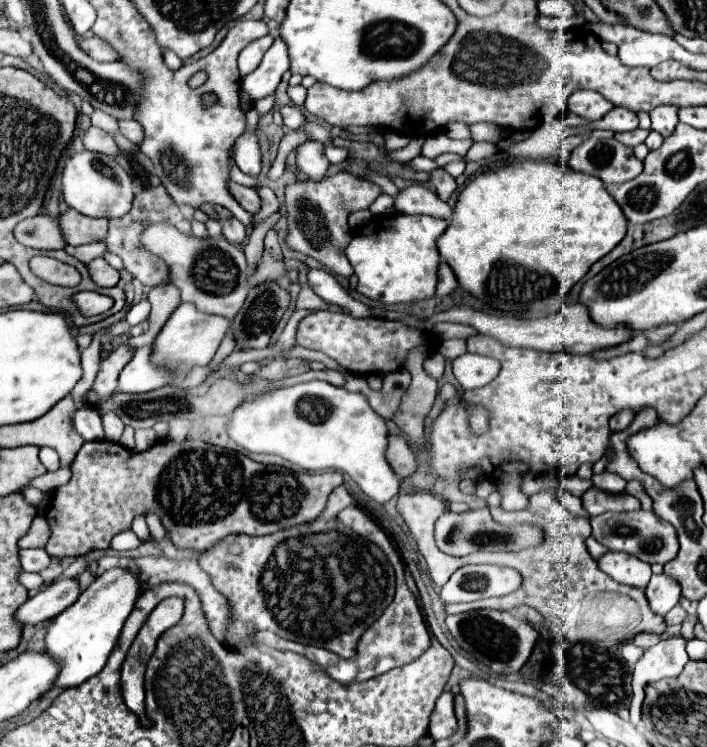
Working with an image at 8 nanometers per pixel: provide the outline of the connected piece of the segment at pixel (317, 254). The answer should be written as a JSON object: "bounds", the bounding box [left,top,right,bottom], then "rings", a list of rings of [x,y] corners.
{"bounds":[286,175,380,277],"rings":[[[334,175],[320,183],[312,183],[312,181],[292,183],[286,189],[286,211],[290,225],[286,243],[294,251],[314,257],[332,273],[340,277],[352,277],[354,271],[352,267],[348,267],[348,259],[344,259],[344,247],[348,245],[348,239],[352,239],[352,231],[348,227],[348,215],[352,211],[368,209],[378,195],[380,195],[378,185],[344,175]]]}

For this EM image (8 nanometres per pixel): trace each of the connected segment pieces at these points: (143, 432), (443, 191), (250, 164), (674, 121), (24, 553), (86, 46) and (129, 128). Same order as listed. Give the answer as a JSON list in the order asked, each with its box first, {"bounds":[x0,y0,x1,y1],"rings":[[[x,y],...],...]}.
[{"bounds":[136,429,156,451],"rings":[[[138,429],[136,431],[136,449],[138,451],[146,451],[148,447],[152,447],[154,439],[156,439],[154,429]]]},{"bounds":[436,169,456,201],"rings":[[[438,169],[436,171],[436,193],[440,193],[440,199],[448,201],[454,191],[456,191],[456,181],[444,169]]]},{"bounds":[234,131,262,175],"rings":[[[254,131],[242,133],[234,143],[234,161],[246,175],[258,175],[262,169],[260,141]]]},{"bounds":[650,107,678,137],"rings":[[[656,107],[650,111],[650,117],[652,117],[652,131],[660,133],[662,137],[668,137],[674,133],[676,125],[678,125],[678,109],[676,107]]]},{"bounds":[20,549,50,573],"rings":[[[20,549],[20,563],[24,571],[40,573],[50,567],[50,555],[44,549]]]},{"bounds":[78,37,118,61],"rings":[[[82,37],[78,39],[78,47],[96,61],[118,61],[116,51],[112,51],[112,47],[100,37]]]},{"bounds":[118,119,144,145],"rings":[[[122,119],[122,121],[118,121],[118,125],[120,125],[120,133],[126,137],[126,139],[130,139],[134,145],[138,145],[138,143],[142,143],[142,139],[144,139],[144,131],[142,131],[142,127],[136,123],[136,121],[126,121],[126,119]]]}]

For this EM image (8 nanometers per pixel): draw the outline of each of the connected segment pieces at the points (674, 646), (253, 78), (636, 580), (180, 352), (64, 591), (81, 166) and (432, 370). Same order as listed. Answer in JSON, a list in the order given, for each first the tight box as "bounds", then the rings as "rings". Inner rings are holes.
[{"bounds":[630,637,690,723],"rings":[[[668,637],[662,639],[656,647],[648,649],[642,659],[634,667],[632,675],[632,705],[630,705],[630,721],[638,723],[642,715],[642,701],[644,701],[644,687],[648,683],[660,681],[664,677],[676,677],[684,665],[690,661],[686,653],[686,637]]]},{"bounds":[242,39,290,99],"rings":[[[276,39],[272,47],[266,51],[262,63],[242,79],[242,91],[246,91],[252,99],[262,99],[276,91],[282,75],[290,69],[288,45],[284,39]],[[246,81],[246,87],[244,87]]]},{"bounds":[598,551,650,589],"rings":[[[608,551],[606,555],[602,555],[598,559],[598,567],[610,575],[614,581],[630,585],[630,587],[638,587],[644,589],[650,581],[650,565],[632,557],[632,555],[624,555],[620,551]]]},{"bounds":[152,303,230,373],"rings":[[[182,303],[166,321],[162,331],[158,333],[154,341],[154,353],[152,361],[160,367],[168,367],[176,373],[188,371],[188,365],[208,365],[218,351],[226,331],[230,329],[230,319],[220,315],[208,315],[196,309],[192,303]]]},{"bounds":[16,579,80,625],"rings":[[[58,579],[48,587],[40,589],[36,597],[30,597],[16,613],[22,625],[36,625],[46,621],[48,617],[54,619],[80,597],[80,583],[78,579]]]},{"bounds":[62,151,134,219],"rings":[[[80,151],[66,161],[66,167],[62,171],[62,195],[68,207],[76,209],[78,213],[86,217],[106,219],[124,217],[130,211],[134,199],[130,175],[114,161],[114,157],[92,151]]]},{"bounds":[424,353,446,379],"rings":[[[432,353],[426,361],[424,361],[424,371],[428,371],[430,377],[440,379],[444,375],[444,363],[446,359],[440,353]]]}]

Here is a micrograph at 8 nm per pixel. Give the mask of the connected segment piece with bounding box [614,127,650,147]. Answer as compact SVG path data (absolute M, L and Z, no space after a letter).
M634 129L634 131L626 131L626 133L620 133L620 135L614 135L620 143L624 143L624 145L628 145L628 147L636 147L636 145L640 145L640 143L644 143L644 139L648 137L648 133L650 131L646 131L646 129Z

